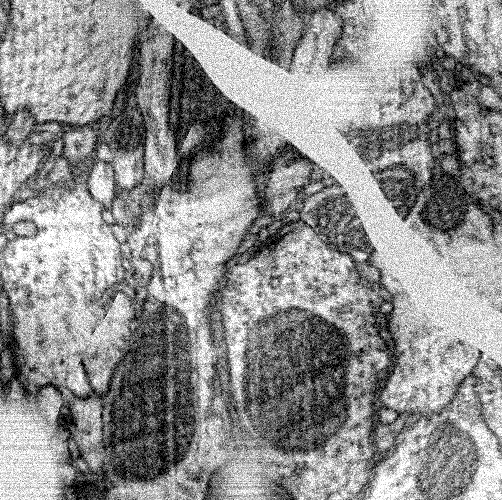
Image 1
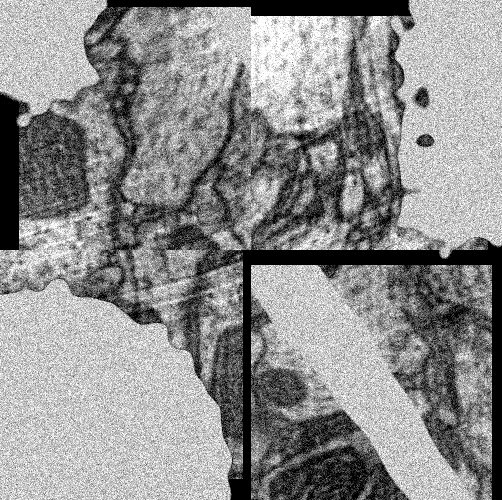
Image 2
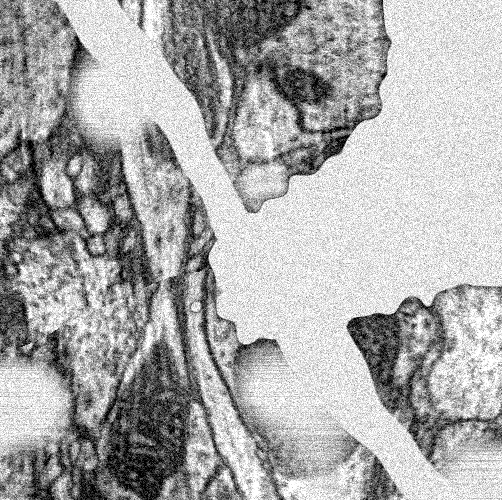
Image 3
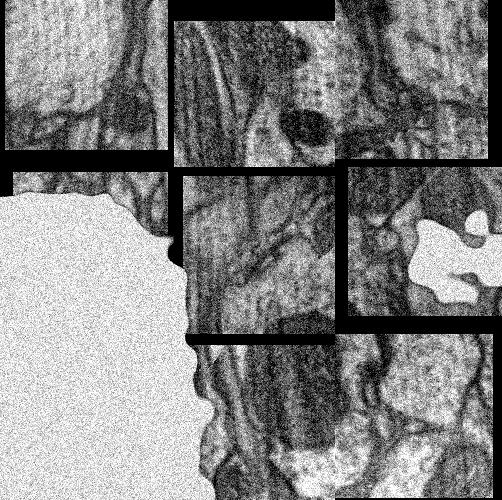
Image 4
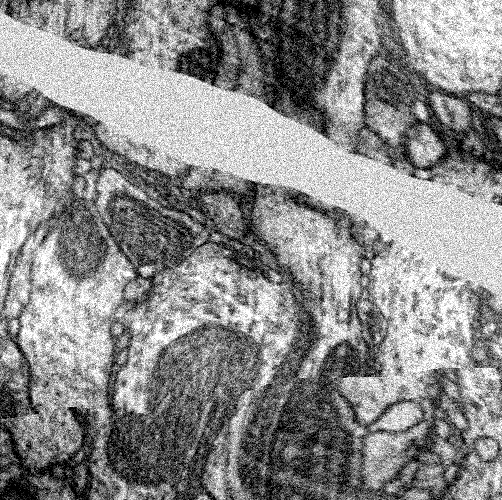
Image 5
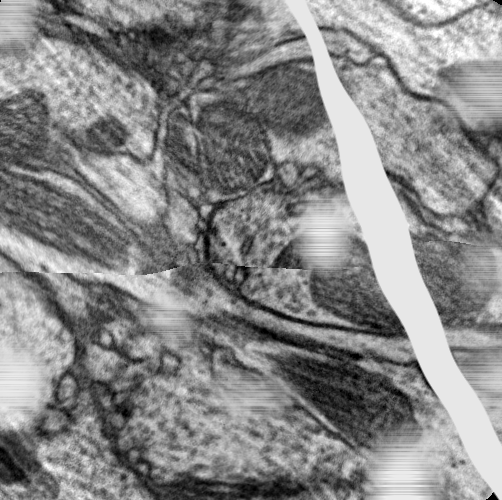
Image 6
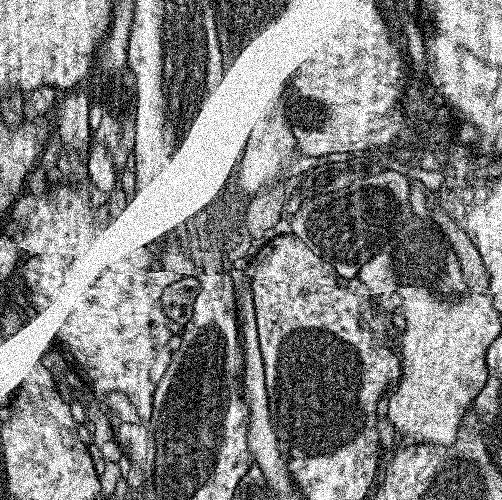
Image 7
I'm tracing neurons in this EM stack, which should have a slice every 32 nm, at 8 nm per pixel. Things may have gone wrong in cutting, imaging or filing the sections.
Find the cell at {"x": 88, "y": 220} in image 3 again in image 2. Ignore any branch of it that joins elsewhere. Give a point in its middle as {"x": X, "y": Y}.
{"x": 353, "y": 195}

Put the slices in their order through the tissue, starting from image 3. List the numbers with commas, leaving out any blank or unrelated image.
3, 6, 7, 4, 5, 1, 2

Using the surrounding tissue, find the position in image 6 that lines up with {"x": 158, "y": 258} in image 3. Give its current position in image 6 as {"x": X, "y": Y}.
{"x": 214, "y": 309}

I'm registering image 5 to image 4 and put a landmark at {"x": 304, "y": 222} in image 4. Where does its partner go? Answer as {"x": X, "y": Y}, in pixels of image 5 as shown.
{"x": 202, "y": 234}

